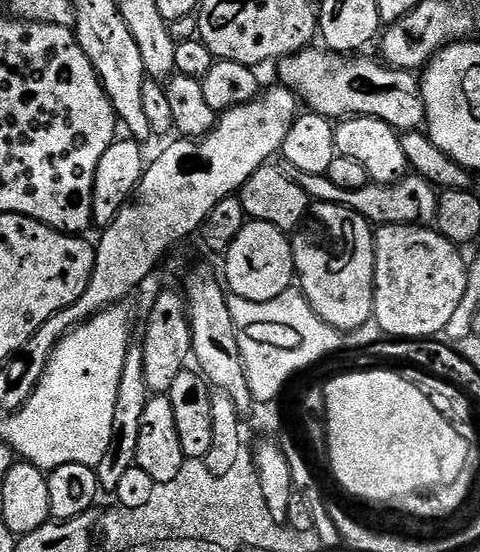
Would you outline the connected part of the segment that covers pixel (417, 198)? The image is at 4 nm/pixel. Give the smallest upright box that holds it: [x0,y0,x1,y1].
[294,172,439,225]

